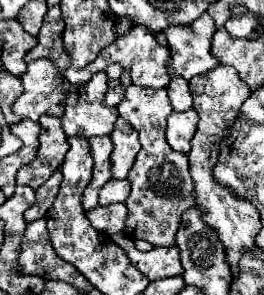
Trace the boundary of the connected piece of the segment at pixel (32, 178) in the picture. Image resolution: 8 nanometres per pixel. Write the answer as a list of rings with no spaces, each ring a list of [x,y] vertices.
[[[42,115],[40,125],[42,133],[40,133],[40,149],[36,153],[36,159],[20,167],[18,171],[18,185],[30,185],[32,189],[44,185],[48,177],[60,169],[60,165],[64,163],[64,155],[70,149],[58,117]]]

